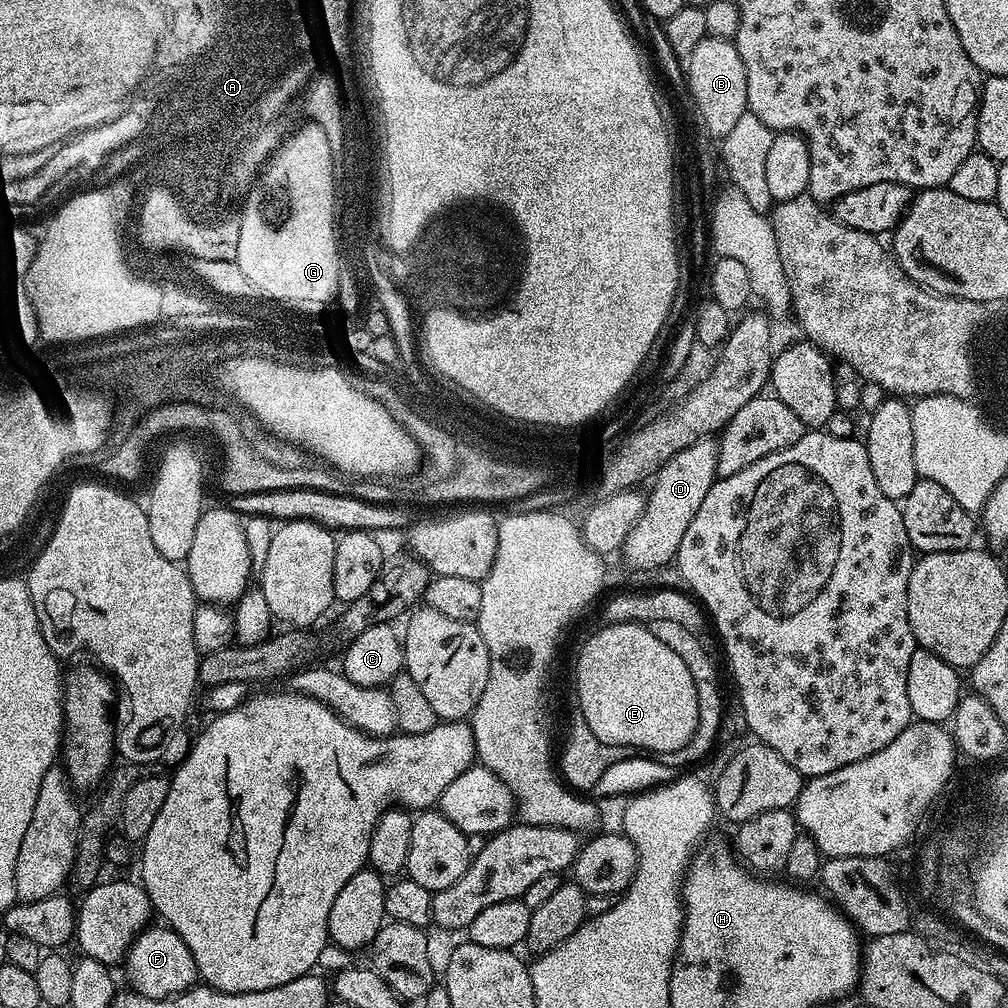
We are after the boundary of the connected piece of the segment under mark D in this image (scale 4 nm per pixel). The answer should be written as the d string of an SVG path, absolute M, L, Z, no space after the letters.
M712 438L694 442L694 446L678 450L678 454L674 454L666 466L656 471L650 484L652 489L646 492L644 513L624 540L622 557L630 567L660 568L663 564L671 565L675 561L682 534L686 534L686 526L690 526L690 518L698 514L698 506L702 506L706 494L710 494L710 486L718 478L716 446L717 441Z

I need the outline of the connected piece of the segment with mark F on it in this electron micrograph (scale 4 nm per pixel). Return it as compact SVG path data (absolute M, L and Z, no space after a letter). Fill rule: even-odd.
M149 926L137 936L126 957L128 984L131 991L151 1000L176 996L197 983L196 963L182 938L167 926Z

